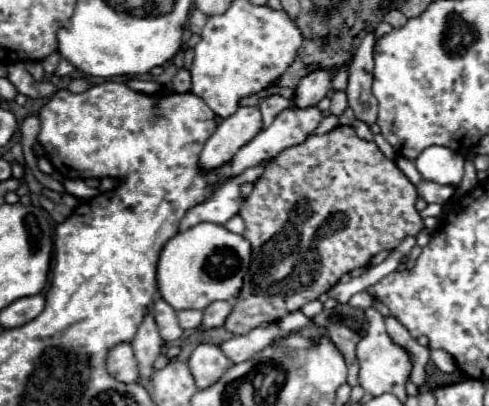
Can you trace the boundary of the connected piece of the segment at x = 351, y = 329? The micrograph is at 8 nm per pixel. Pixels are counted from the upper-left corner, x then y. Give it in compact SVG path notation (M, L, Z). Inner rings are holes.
M338 305L334 309L324 309L310 323L314 327L324 329L328 337L338 345L338 349L342 351L348 363L348 383L352 387L358 385L360 365L356 357L356 345L366 335L368 329L366 313L350 305Z

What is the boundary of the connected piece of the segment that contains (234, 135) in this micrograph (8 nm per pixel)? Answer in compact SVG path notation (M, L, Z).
M256 105L240 107L234 115L230 115L228 119L222 119L222 123L216 127L214 135L206 141L206 145L200 153L200 167L204 171L210 171L214 167L224 165L260 129L262 129L260 109Z

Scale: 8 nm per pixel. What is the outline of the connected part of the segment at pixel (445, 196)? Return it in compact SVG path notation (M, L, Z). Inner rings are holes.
M420 181L416 189L418 189L418 195L426 199L426 203L438 203L438 205L448 203L450 197L454 195L454 187L440 185L434 181Z

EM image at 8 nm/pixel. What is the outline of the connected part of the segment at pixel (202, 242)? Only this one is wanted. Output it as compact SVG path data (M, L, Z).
M202 223L180 231L162 249L158 261L158 291L160 297L176 311L206 309L212 301L238 297L242 277L250 265L250 245L242 235L230 233L222 225Z

